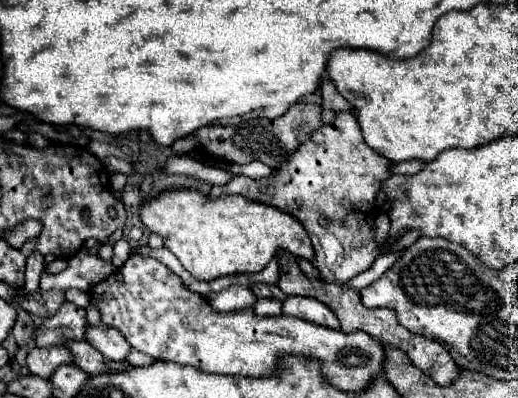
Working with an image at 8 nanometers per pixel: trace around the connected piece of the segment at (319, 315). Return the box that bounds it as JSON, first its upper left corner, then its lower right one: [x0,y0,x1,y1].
[282,296,340,330]

